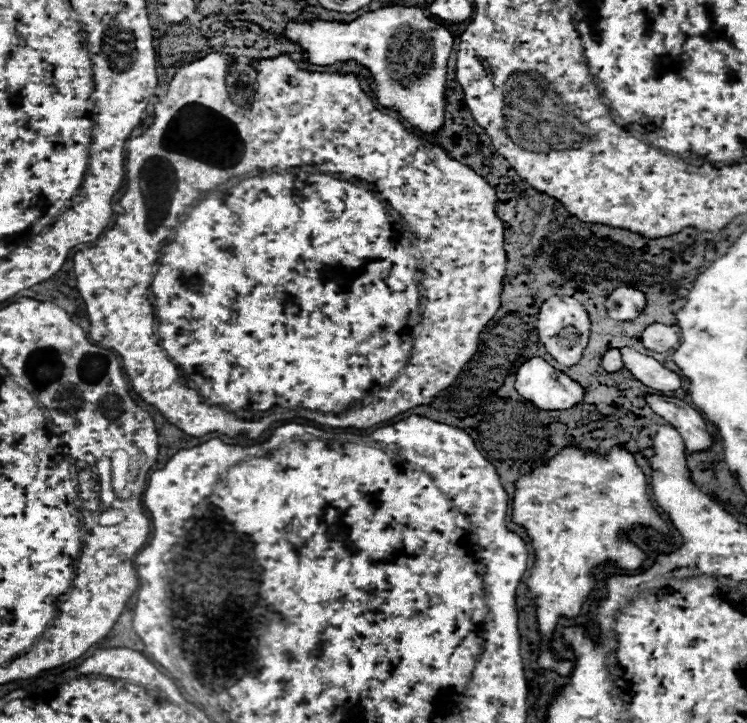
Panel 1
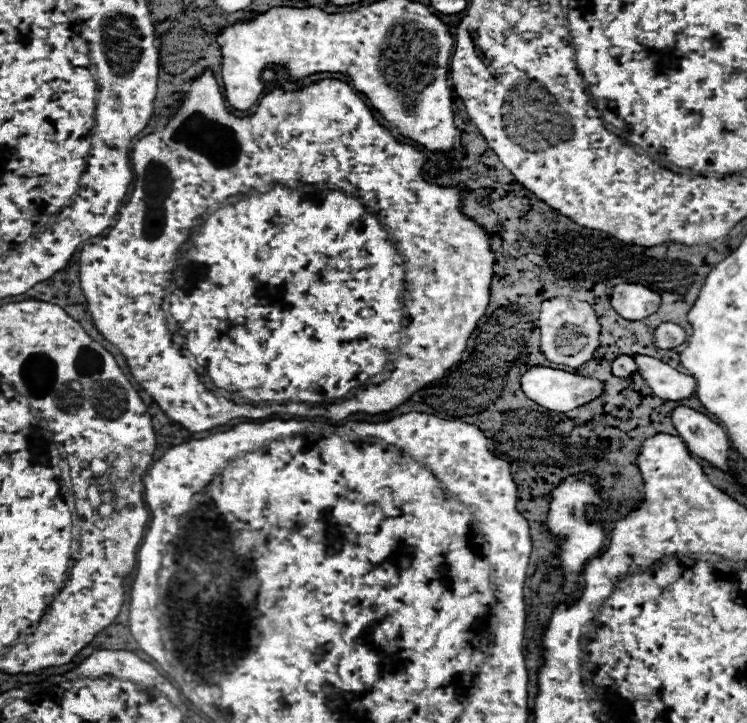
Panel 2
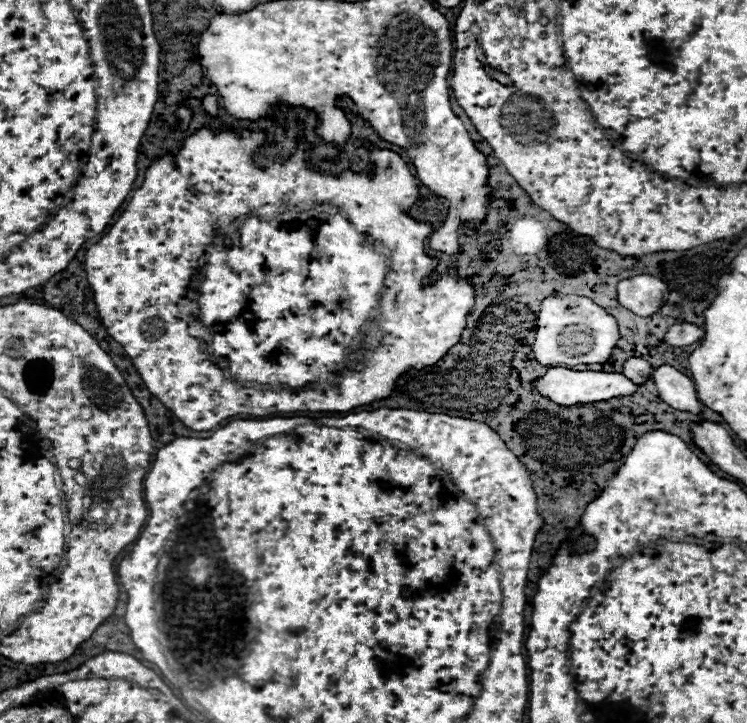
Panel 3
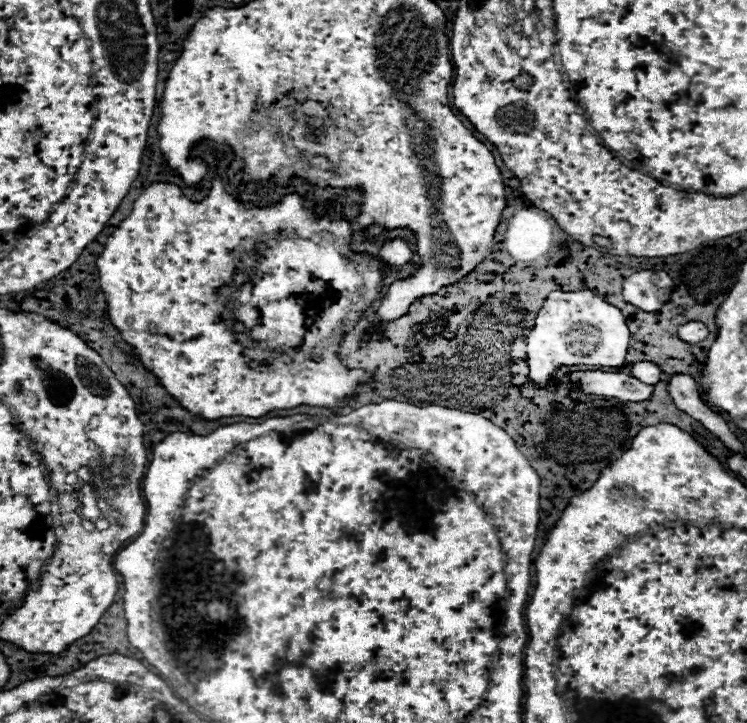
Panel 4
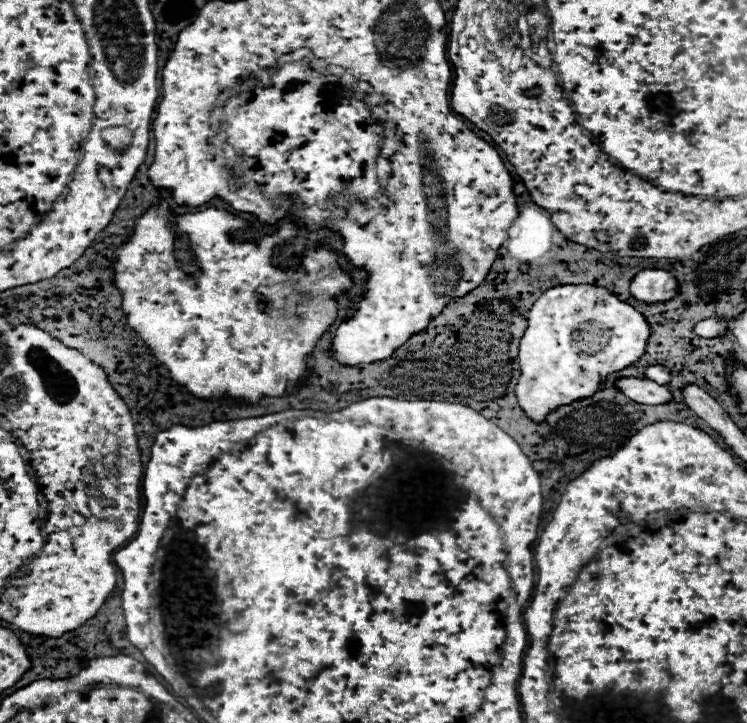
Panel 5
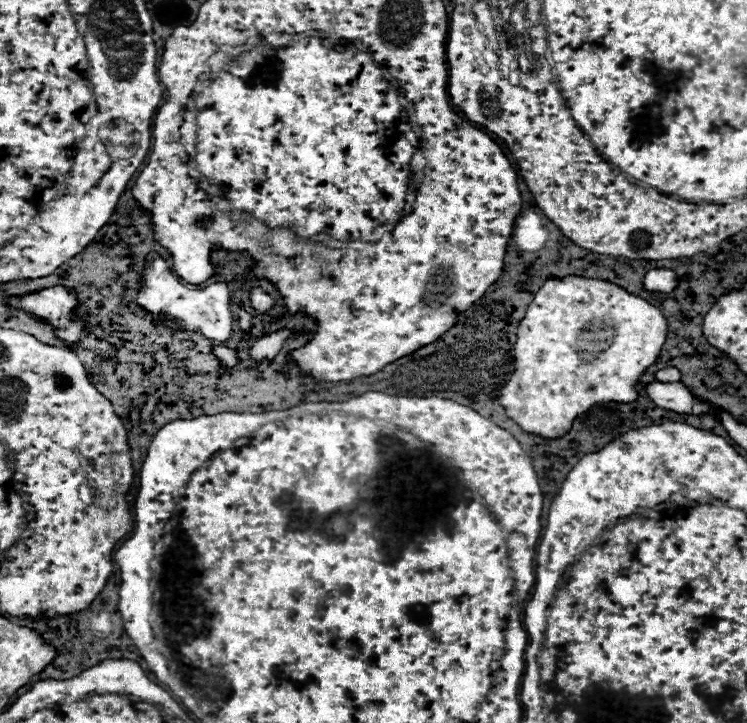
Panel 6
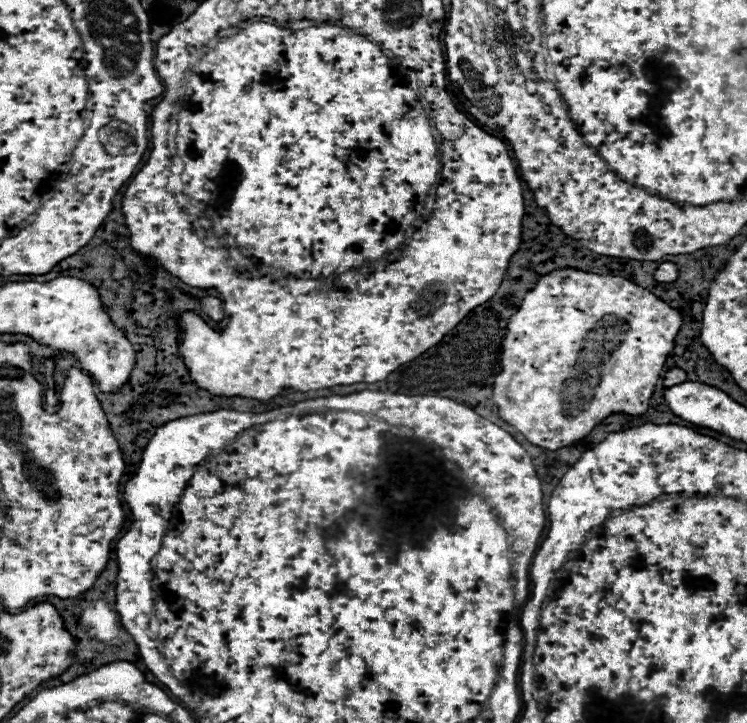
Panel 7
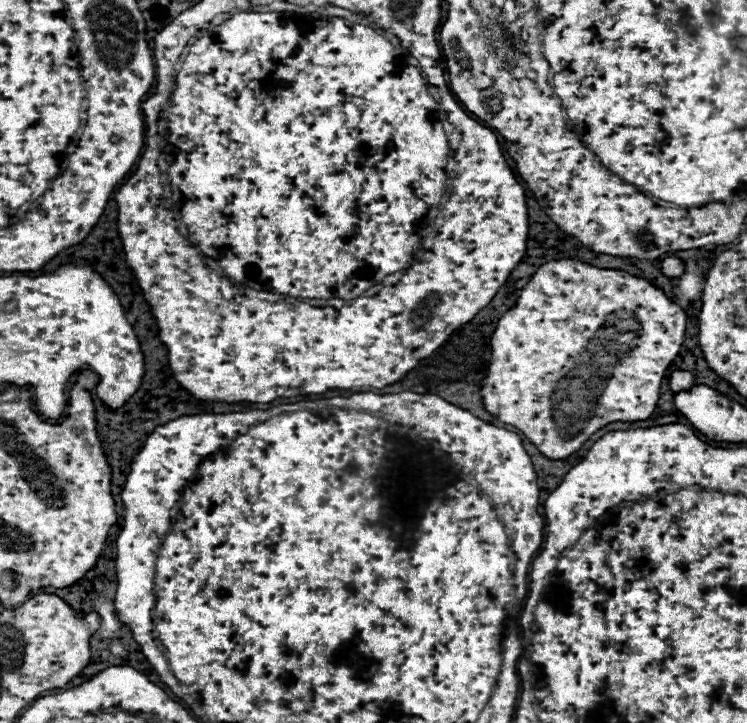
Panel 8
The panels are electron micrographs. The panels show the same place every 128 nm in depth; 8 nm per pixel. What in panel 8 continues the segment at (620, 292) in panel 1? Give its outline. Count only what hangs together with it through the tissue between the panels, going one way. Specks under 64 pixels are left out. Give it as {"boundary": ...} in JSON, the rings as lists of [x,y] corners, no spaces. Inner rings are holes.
{"boundary":[[[664,258],[660,270],[662,270],[662,274],[668,276],[668,278],[678,278],[678,276],[682,276],[682,272],[684,272],[684,264],[682,264],[682,260],[678,260],[678,258]]]}

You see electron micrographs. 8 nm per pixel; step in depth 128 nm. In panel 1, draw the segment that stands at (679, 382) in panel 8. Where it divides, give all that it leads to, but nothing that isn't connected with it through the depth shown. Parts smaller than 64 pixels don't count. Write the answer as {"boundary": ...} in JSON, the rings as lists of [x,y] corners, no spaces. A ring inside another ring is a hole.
{"boundary":[[[608,350],[608,352],[602,356],[600,366],[602,366],[604,370],[622,370],[624,364],[622,364],[620,352],[618,352],[618,350]]]}

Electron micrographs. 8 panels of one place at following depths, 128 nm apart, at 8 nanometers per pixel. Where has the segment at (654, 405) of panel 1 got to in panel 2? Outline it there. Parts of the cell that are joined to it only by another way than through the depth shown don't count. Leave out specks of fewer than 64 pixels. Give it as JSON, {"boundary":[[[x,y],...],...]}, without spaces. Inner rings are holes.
{"boundary":[[[676,406],[670,418],[678,430],[678,436],[686,442],[692,454],[708,460],[720,470],[728,470],[730,442],[722,426],[688,406]]]}

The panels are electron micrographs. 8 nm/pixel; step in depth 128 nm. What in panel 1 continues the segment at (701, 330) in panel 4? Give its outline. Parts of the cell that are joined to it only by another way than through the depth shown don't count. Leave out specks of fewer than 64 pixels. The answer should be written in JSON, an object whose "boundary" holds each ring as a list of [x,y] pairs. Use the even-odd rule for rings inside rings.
{"boundary":[[[656,322],[656,324],[650,324],[648,328],[644,328],[640,340],[642,340],[644,348],[648,348],[652,352],[664,352],[664,350],[678,346],[680,336],[674,326],[666,326],[666,324]]]}

